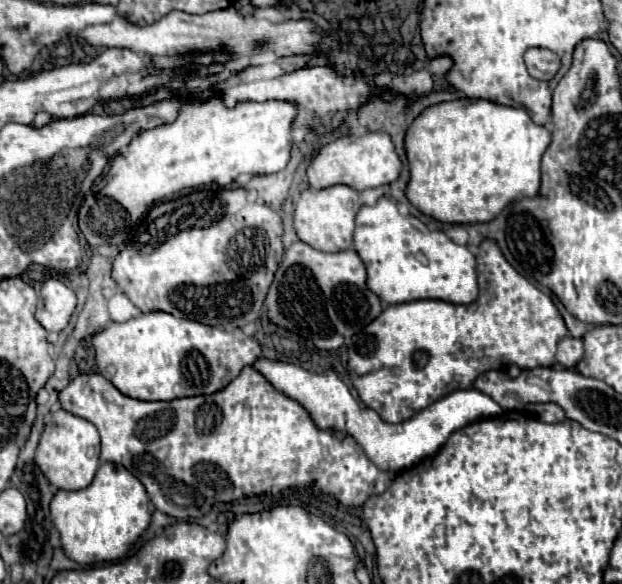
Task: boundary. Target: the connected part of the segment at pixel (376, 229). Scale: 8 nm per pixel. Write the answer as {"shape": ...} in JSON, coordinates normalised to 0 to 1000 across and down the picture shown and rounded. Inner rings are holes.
{"shape":[[[609,339],[603,353],[584,353],[571,377],[571,428],[590,455],[590,486],[622,521],[661,514],[715,514],[757,521],[767,514],[764,438],[712,397],[686,394],[667,370],[645,370],[635,346]]]}

